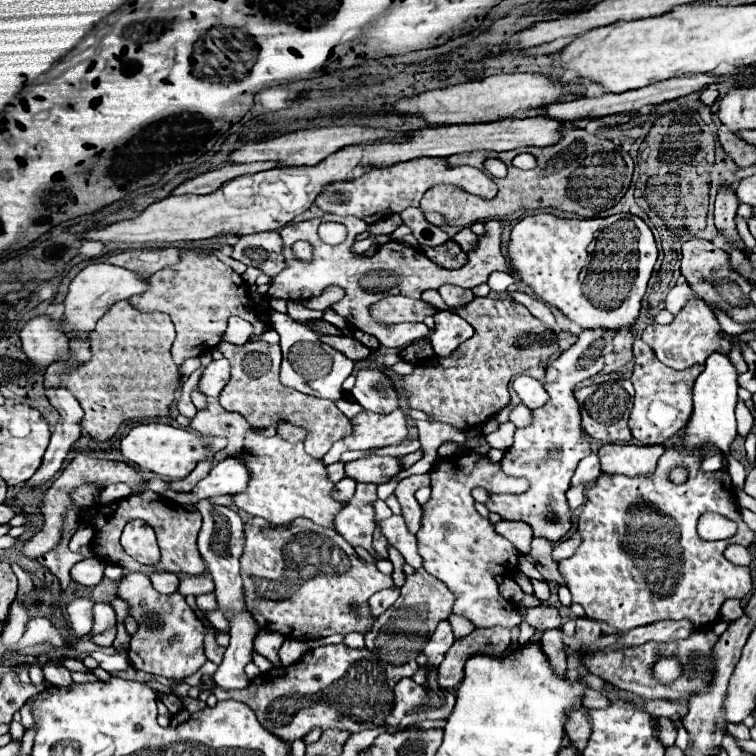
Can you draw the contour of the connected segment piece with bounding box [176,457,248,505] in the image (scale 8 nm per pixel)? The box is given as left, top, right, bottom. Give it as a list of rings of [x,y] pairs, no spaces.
[[[228,457],[222,463],[214,465],[208,477],[198,481],[194,487],[194,495],[180,497],[176,503],[194,505],[198,497],[216,497],[224,493],[242,493],[248,483],[248,465],[242,465],[238,457]]]

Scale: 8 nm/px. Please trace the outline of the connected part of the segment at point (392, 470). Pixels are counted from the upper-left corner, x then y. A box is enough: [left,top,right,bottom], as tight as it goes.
[344,457,400,483]

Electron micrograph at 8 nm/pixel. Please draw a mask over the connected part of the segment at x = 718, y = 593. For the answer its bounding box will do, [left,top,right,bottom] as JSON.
[560,447,754,631]

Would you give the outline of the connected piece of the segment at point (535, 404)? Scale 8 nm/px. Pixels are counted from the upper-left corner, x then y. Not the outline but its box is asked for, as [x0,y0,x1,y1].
[514,375,548,409]

